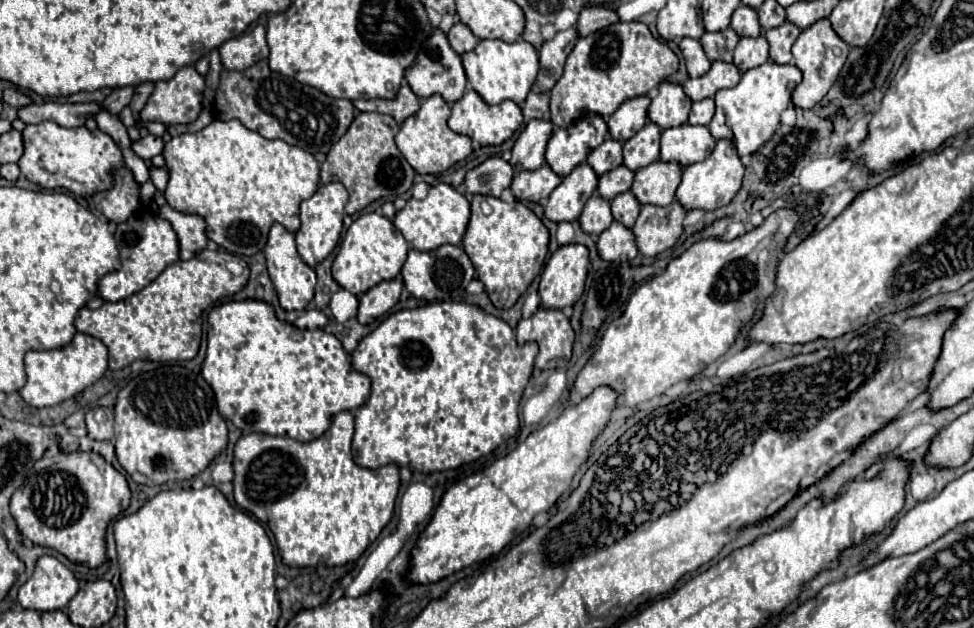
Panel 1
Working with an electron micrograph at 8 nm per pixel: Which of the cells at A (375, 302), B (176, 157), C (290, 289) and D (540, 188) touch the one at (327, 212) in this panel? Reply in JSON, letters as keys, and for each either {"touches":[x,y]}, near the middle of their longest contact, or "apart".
{"A":"apart","B":{"touches":[299,207]},"C":{"touches":[299,253]},"D":"apart"}

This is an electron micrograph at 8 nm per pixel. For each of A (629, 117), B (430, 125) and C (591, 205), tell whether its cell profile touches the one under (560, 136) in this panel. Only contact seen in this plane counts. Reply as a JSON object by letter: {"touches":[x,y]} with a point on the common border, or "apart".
{"A":{"touches":[607,126]},"B":"apart","C":"apart"}

